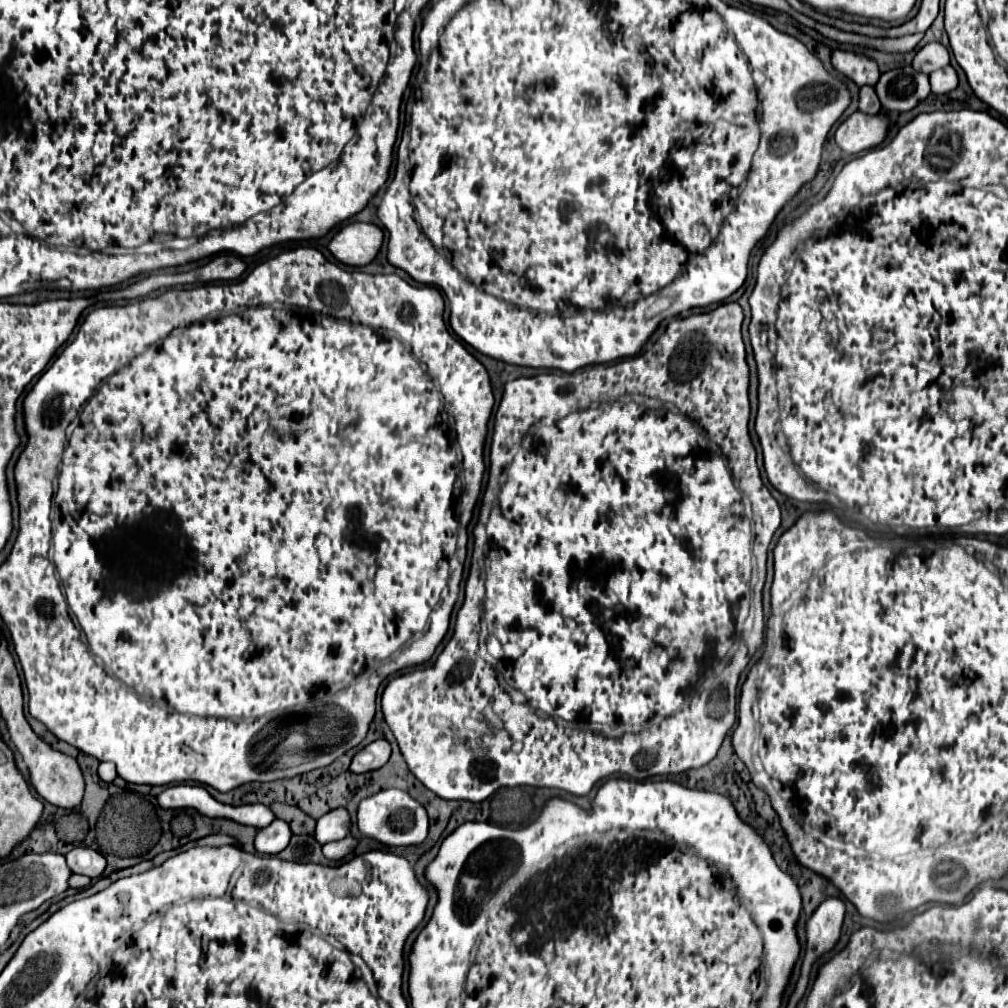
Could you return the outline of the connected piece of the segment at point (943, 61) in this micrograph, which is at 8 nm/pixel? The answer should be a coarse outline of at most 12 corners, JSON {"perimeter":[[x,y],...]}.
{"perimeter":[[932,42],[916,52],[912,68],[932,74],[950,64],[948,50]]}

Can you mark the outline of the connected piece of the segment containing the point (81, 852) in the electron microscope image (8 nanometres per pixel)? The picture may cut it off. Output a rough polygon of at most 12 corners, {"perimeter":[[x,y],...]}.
{"perimeter":[[72,848],[66,862],[74,874],[102,876],[106,858],[92,848]]}

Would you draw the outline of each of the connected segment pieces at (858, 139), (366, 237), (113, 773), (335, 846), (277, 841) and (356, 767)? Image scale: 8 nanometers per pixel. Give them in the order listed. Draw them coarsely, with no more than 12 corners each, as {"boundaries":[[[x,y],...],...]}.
{"boundaries":[[[854,112],[834,138],[844,154],[878,146],[888,132],[884,114]],[[352,222],[328,250],[346,266],[374,260],[384,232]],[[101,762],[98,767],[100,779],[111,783],[118,776],[111,762]],[[356,838],[324,844],[326,860],[344,860],[356,848]],[[274,820],[258,830],[260,854],[278,854],[288,846],[290,826]],[[376,740],[356,752],[350,770],[378,770],[390,758],[390,744]]]}

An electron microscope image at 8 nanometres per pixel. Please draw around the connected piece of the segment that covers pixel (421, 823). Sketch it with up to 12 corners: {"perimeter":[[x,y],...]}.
{"perimeter":[[390,788],[358,806],[358,830],[386,846],[424,842],[428,816]]}

